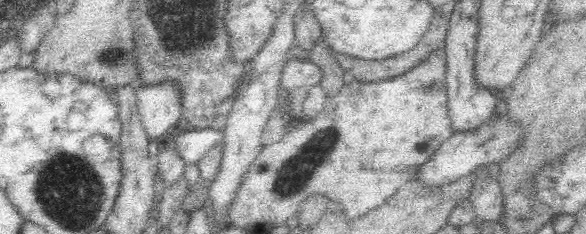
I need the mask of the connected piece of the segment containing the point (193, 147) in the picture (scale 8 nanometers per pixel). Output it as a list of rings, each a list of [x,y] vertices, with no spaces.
[[[190,128],[180,132],[178,136],[179,153],[186,163],[197,164],[209,151],[213,142],[217,142],[223,134],[220,130]]]

